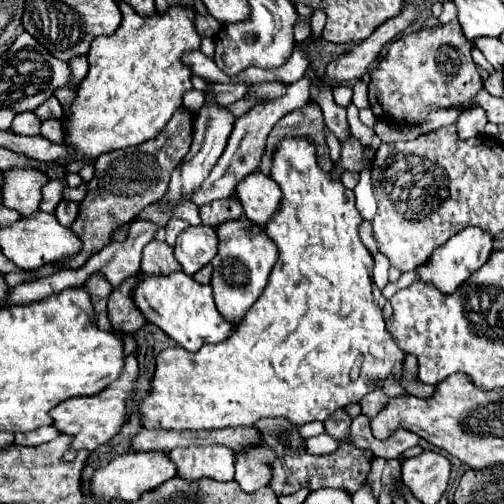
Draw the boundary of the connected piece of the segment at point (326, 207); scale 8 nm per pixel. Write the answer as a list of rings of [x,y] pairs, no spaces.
[[[285,138],[273,156],[273,168],[271,168],[271,178],[281,186],[283,190],[283,200],[281,200],[281,210],[277,216],[265,226],[267,236],[277,244],[279,250],[279,260],[273,266],[273,272],[269,276],[269,284],[259,296],[259,300],[253,304],[253,308],[247,312],[243,322],[231,332],[231,336],[219,344],[205,344],[201,346],[199,352],[189,352],[181,346],[173,346],[163,350],[157,356],[157,366],[155,366],[155,376],[153,376],[153,390],[151,394],[141,402],[141,416],[145,428],[163,428],[163,430],[213,430],[213,428],[229,428],[229,426],[253,426],[261,418],[285,418],[293,422],[295,426],[303,426],[311,420],[325,420],[331,416],[335,410],[345,408],[351,402],[359,402],[365,394],[375,390],[377,386],[383,386],[389,376],[393,376],[397,382],[403,378],[405,370],[405,352],[399,348],[397,340],[389,336],[389,330],[385,326],[383,314],[378,300],[381,291],[373,283],[373,256],[365,248],[365,244],[359,240],[357,234],[357,224],[361,222],[361,216],[355,208],[355,194],[353,190],[345,188],[341,182],[331,180],[329,174],[325,174],[317,166],[315,158],[315,146],[307,138]]]

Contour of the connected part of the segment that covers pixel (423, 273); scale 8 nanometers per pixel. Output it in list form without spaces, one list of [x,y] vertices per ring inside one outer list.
[[[475,226],[465,228],[465,230],[457,232],[449,242],[437,246],[433,250],[433,256],[413,272],[415,272],[417,280],[421,280],[425,284],[433,284],[439,292],[449,294],[449,292],[455,292],[471,276],[471,272],[475,272],[477,268],[481,268],[487,262],[487,258],[491,256],[491,250],[493,250],[493,238],[487,232],[483,232],[481,228],[475,228]]]

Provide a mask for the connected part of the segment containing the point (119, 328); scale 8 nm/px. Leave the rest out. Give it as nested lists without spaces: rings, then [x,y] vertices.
[[[135,276],[131,280],[125,280],[109,296],[109,322],[113,326],[113,332],[135,334],[145,324],[143,314],[135,308],[133,300],[131,300],[131,290],[137,284],[137,280],[139,280],[139,276]]]

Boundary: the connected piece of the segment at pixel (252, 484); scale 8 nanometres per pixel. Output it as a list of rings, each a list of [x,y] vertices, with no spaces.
[[[263,446],[251,448],[249,452],[241,452],[235,462],[235,480],[245,492],[255,492],[263,488],[271,480],[271,462],[275,458],[277,452],[273,452],[273,448]]]

